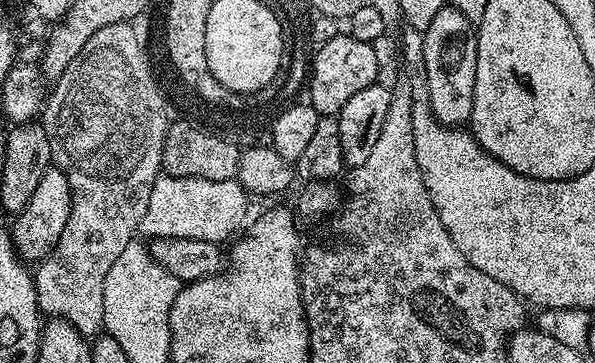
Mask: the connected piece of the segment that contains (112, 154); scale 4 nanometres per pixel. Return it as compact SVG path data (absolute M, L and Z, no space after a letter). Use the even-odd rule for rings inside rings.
M113 22L92 32L88 44L80 48L80 56L76 56L76 60L72 60L72 64L68 64L53 83L40 115L40 125L50 137L53 165L64 172L70 185L70 211L68 224L64 224L64 232L60 232L60 240L37 263L34 272L38 308L43 315L48 314L47 317L69 322L86 338L103 329L104 280L108 272L112 272L112 264L120 260L120 252L135 241L144 212L148 212L154 181L163 169L162 149L167 129L165 104L163 97L155 93L146 62L143 62L129 26L129 22Z

